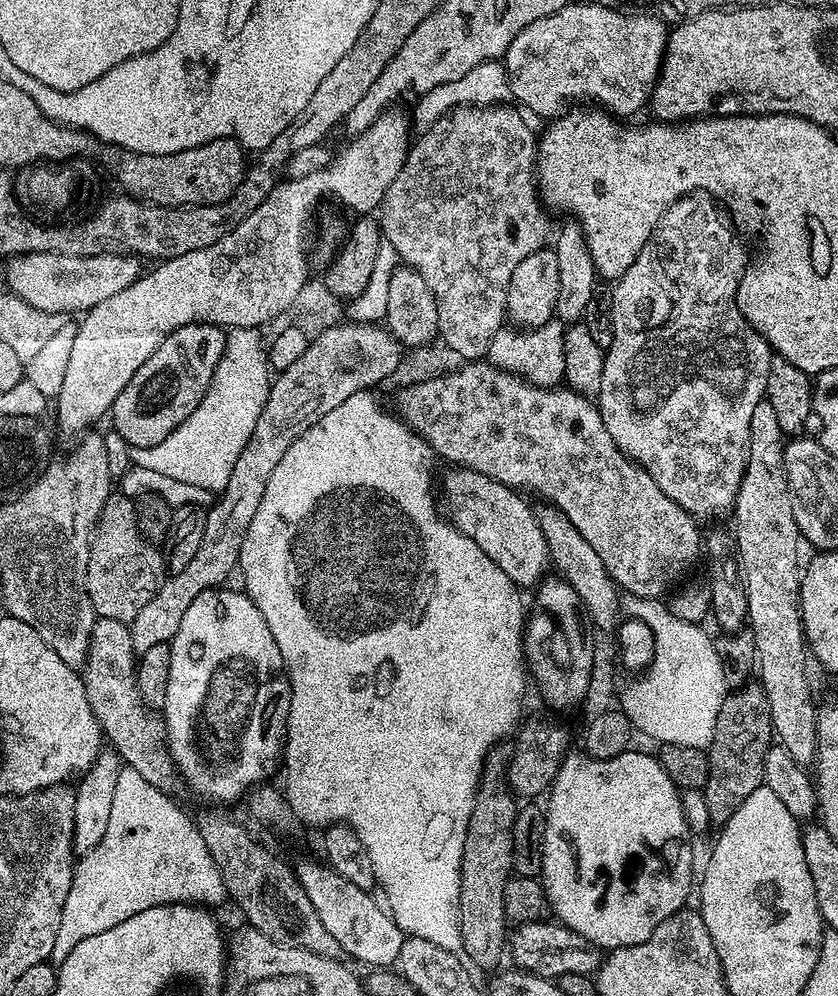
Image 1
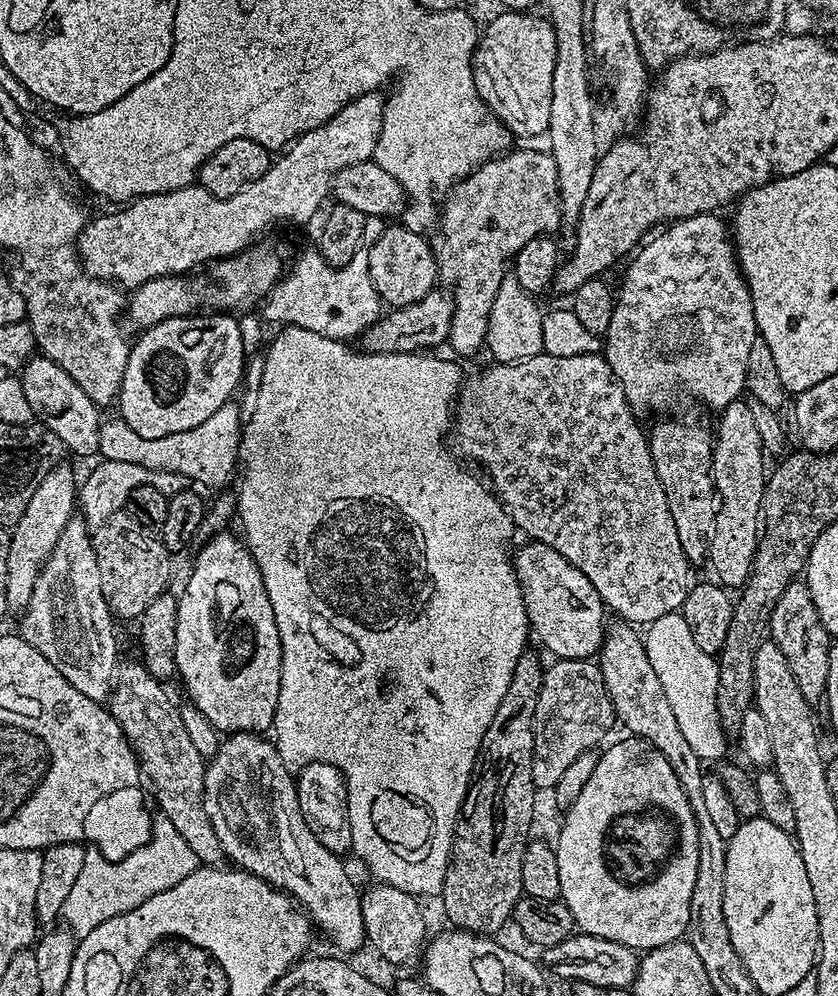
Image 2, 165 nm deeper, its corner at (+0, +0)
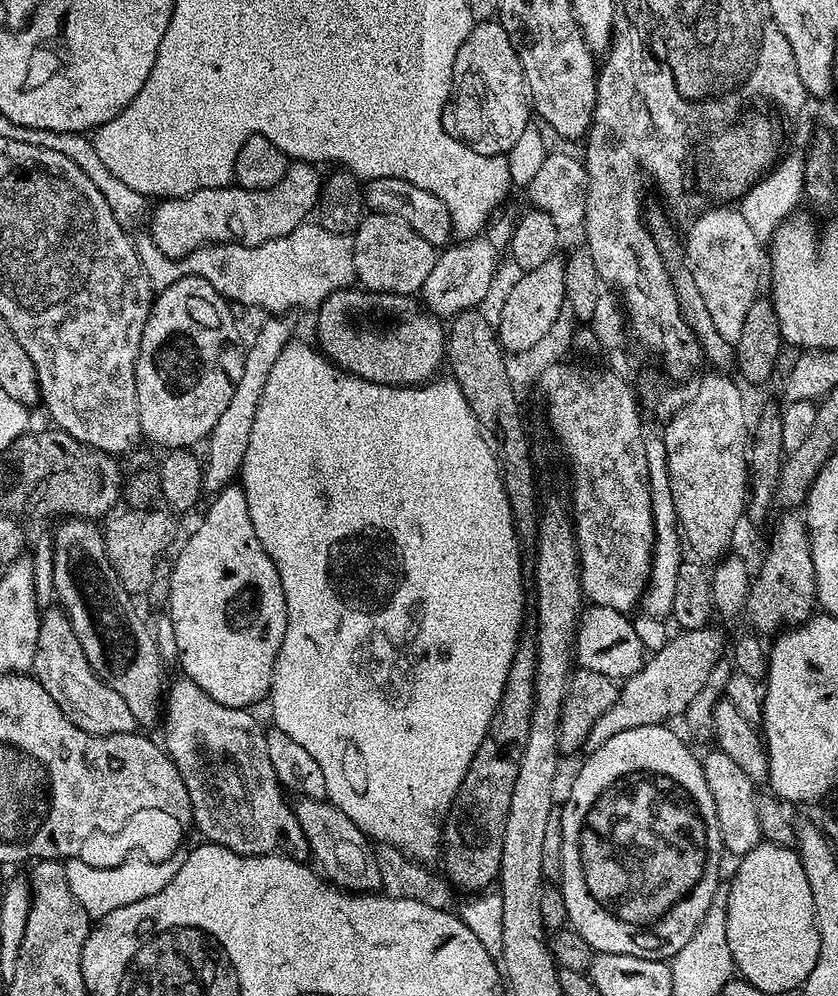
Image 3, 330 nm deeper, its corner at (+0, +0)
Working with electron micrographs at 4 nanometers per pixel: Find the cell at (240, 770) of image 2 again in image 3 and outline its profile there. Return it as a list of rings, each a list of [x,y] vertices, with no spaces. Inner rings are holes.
[[[179,679],[173,684],[171,681],[166,688],[162,747],[174,766],[178,766],[182,782],[186,782],[195,831],[200,831],[205,841],[221,844],[223,848],[229,848],[243,856],[271,856],[277,852],[303,857],[308,852],[308,843],[302,826],[298,826],[293,805],[284,801],[286,792],[274,774],[274,766],[270,766],[270,754],[266,754],[265,729],[260,728],[249,709],[222,706],[222,702],[214,702],[210,694],[206,694],[206,690],[202,690],[193,680]]]

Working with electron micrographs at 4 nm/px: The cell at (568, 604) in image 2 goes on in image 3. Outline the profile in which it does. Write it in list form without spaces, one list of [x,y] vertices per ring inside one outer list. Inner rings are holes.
[[[592,604],[580,614],[580,626],[575,629],[576,647],[574,660],[583,671],[602,674],[606,678],[623,682],[641,668],[646,659],[642,638],[634,634],[632,620],[625,613]]]

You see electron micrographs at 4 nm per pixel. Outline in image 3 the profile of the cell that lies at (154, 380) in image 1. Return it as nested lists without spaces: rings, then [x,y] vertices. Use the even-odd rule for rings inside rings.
[[[184,276],[178,282],[174,282],[174,286],[166,286],[166,290],[162,290],[152,301],[152,309],[146,318],[146,326],[142,330],[142,342],[138,350],[138,358],[136,359],[136,389],[138,390],[138,422],[140,423],[141,433],[146,434],[146,440],[152,444],[161,444],[161,449],[171,450],[174,448],[191,449],[192,444],[207,441],[214,430],[214,426],[218,423],[218,418],[225,413],[226,406],[230,403],[230,398],[234,395],[235,387],[242,379],[245,349],[240,348],[240,332],[236,329],[236,320],[232,317],[233,309],[230,307],[229,301],[218,294],[218,290],[214,290],[214,286],[210,286],[208,280],[204,280],[200,276]]]

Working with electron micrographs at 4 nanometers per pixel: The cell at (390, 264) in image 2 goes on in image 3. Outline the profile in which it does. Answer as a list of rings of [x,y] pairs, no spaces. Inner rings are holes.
[[[379,214],[363,217],[352,236],[356,280],[361,289],[412,296],[423,289],[430,270],[434,270],[438,252],[422,234],[410,230],[400,220]]]

